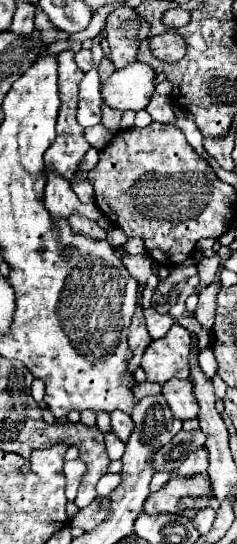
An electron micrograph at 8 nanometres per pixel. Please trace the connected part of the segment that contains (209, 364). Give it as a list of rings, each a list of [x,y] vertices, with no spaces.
[[[211,347],[199,353],[199,365],[201,365],[203,373],[205,373],[209,379],[213,379],[213,375],[217,373],[217,361],[215,361],[215,355],[213,355],[213,349],[211,349]]]

